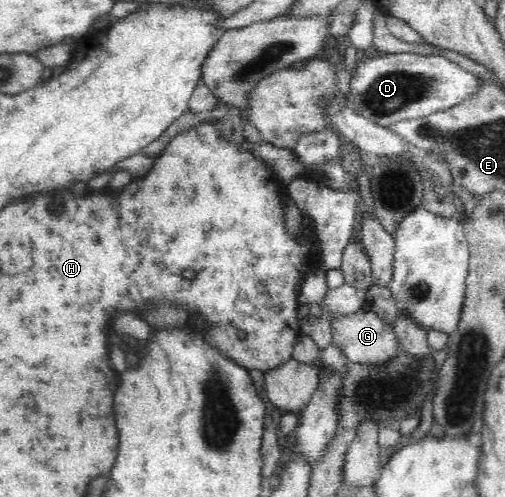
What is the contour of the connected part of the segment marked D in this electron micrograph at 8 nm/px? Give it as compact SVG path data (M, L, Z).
M396 53L365 58L360 61L354 78L350 81L351 97L346 105L376 125L389 127L391 123L414 118L425 118L451 106L462 104L474 98L482 88L477 75L441 55L420 55L417 53Z

